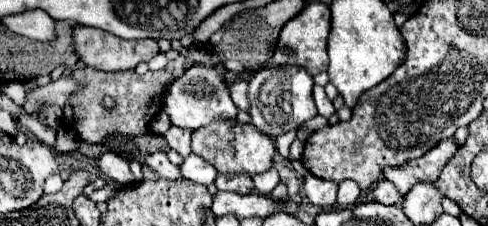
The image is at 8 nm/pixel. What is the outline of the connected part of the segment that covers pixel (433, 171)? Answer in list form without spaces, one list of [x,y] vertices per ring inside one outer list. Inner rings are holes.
[[[455,138],[439,142],[439,146],[435,146],[417,160],[409,160],[397,168],[385,168],[385,178],[391,180],[397,186],[397,190],[401,190],[401,194],[405,196],[419,180],[435,182],[449,158],[453,158],[453,154],[457,152],[457,148],[459,144],[455,142]]]

